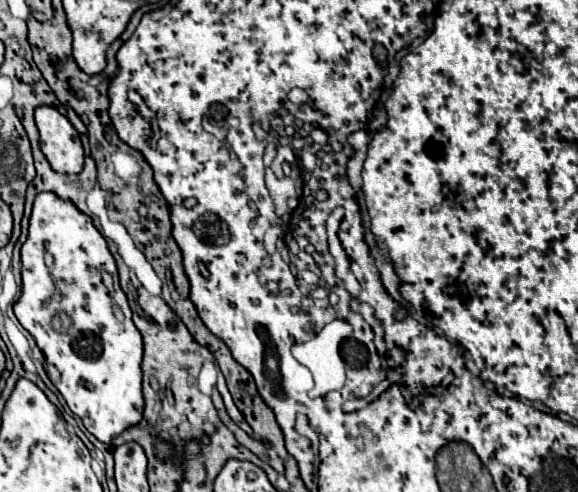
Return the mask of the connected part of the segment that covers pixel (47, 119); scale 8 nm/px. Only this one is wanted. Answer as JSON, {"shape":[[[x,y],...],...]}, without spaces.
{"shape":[[[37,107],[35,123],[41,135],[41,151],[59,173],[81,173],[85,155],[77,129],[55,107]]]}

